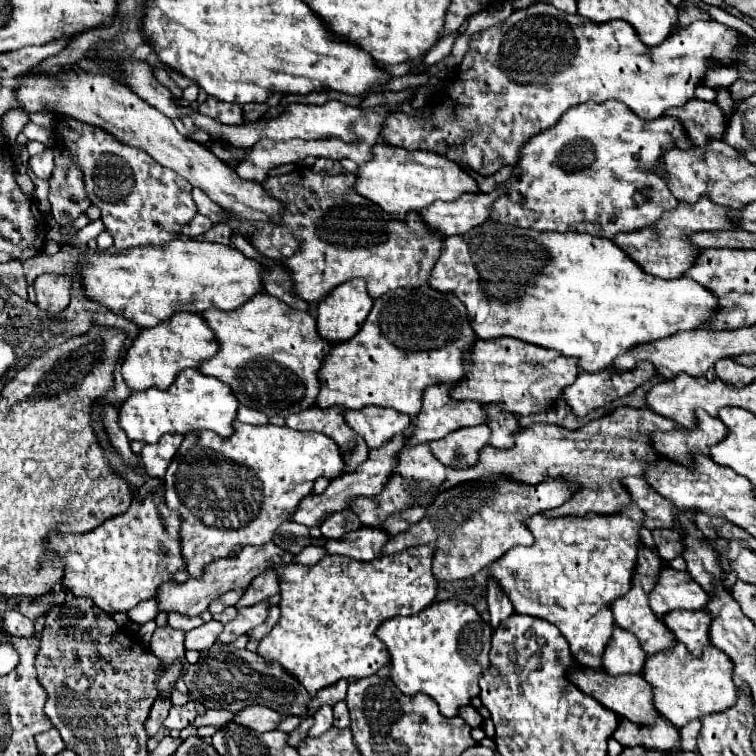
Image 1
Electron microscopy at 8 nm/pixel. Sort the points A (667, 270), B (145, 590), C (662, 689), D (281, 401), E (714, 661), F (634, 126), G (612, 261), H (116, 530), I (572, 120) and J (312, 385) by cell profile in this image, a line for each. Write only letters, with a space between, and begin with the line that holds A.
A
B H
C E
D J
F I
G

